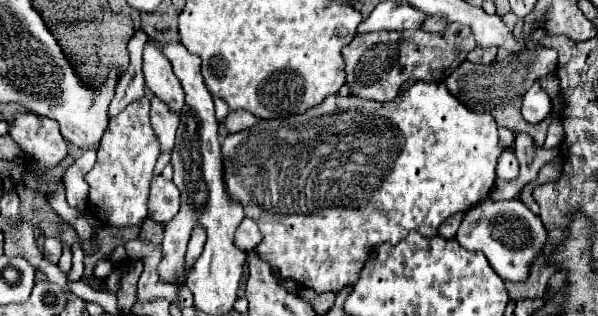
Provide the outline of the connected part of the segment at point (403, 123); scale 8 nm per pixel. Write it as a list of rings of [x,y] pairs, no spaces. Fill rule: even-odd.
[[[418,81],[410,89],[406,89],[406,95],[396,97],[394,101],[388,103],[374,103],[370,99],[360,99],[360,97],[342,97],[340,99],[324,99],[322,105],[316,105],[308,109],[306,113],[292,115],[286,119],[264,119],[258,121],[254,127],[244,129],[242,133],[228,135],[224,139],[222,155],[224,159],[224,181],[230,195],[238,197],[242,201],[246,217],[254,219],[264,235],[262,243],[254,249],[266,263],[274,267],[274,271],[280,273],[282,279],[292,279],[304,287],[312,287],[318,293],[324,291],[342,291],[346,285],[354,285],[354,281],[360,275],[360,269],[364,265],[364,259],[384,241],[396,243],[408,235],[408,231],[416,229],[422,235],[436,235],[438,227],[444,219],[448,219],[454,213],[466,211],[472,205],[476,205],[484,195],[490,193],[494,179],[496,179],[496,165],[498,157],[502,155],[504,147],[500,145],[498,139],[498,125],[488,113],[476,113],[466,109],[456,97],[452,97],[446,89],[444,83],[424,83]]]

